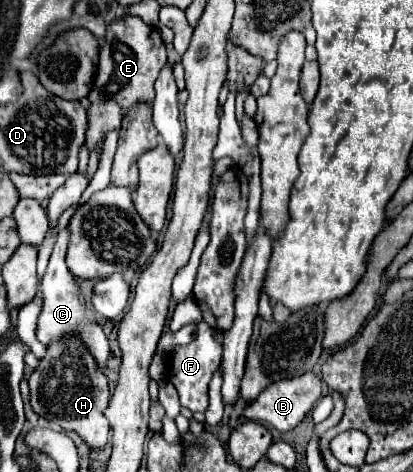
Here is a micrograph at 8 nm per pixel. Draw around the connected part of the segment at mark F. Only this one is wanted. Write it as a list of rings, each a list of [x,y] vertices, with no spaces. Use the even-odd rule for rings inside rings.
[[[201,321],[197,325],[197,336],[185,346],[176,346],[172,354],[168,356],[168,372],[166,380],[172,382],[178,390],[180,404],[192,412],[206,412],[208,410],[208,384],[218,370],[218,364],[221,363],[223,348],[222,345],[213,338],[214,330]]]

